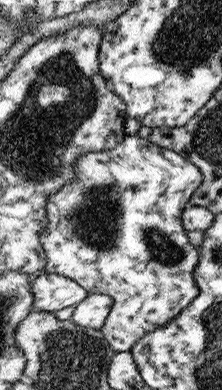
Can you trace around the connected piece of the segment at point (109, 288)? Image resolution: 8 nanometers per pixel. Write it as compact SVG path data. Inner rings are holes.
M138 135L128 136L127 139L118 147L112 150L95 151L81 157L77 163L79 178L73 183L69 183L58 193L51 194L49 204L49 228L43 233L43 242L47 247L49 264L46 271L66 275L70 279L75 279L82 287L86 287L91 294L108 294L115 299L115 309L110 314L106 325L101 329L106 334L106 339L115 348L117 353L132 352L132 349L140 343L140 338L149 334L160 326L166 326L168 322L176 319L199 294L198 283L195 282L195 267L198 266L199 259L196 246L188 243L186 230L182 229L182 217L186 201L192 194L199 189L203 183L203 172L195 164L188 160L186 156L180 155L175 151L160 147L158 144L151 143L150 140Z

